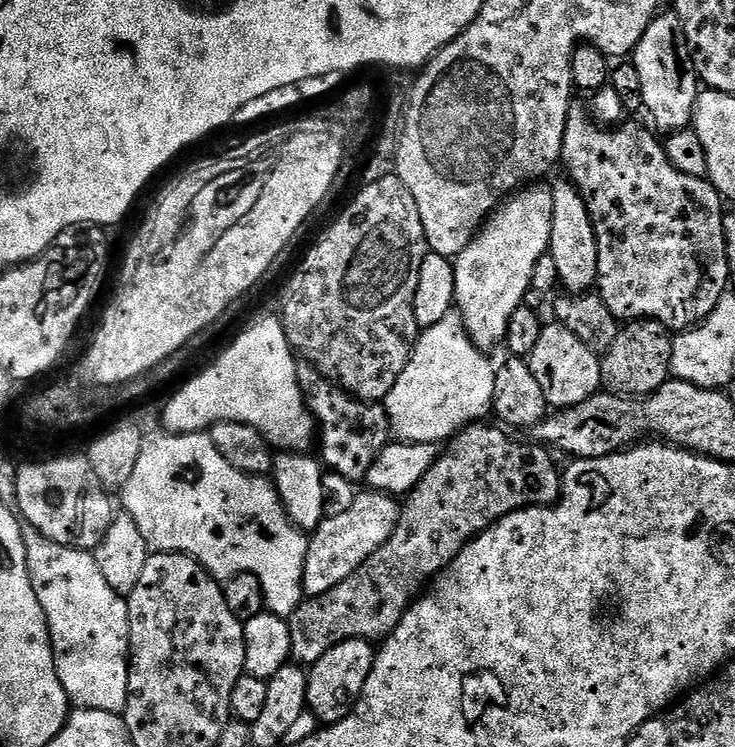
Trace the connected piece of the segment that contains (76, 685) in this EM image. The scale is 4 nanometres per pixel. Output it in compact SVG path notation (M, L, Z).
M20 520L26 546L26 566L46 614L54 666L73 709L123 713L128 701L128 601L106 582L91 551L50 542Z

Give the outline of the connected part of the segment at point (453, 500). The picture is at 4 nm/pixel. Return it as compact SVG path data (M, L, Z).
M477 422L470 424L467 428L461 428L451 440L447 441L445 448L448 449L446 449L445 452L443 449L443 451L437 455L434 466L430 466L430 470L420 479L418 486L414 486L414 490L408 493L406 499L403 501L400 509L400 521L392 537L378 550L374 550L374 554L370 554L370 558L366 558L366 562L362 562L362 566L358 566L358 570L354 570L354 574L350 574L350 578L346 578L346 582L338 582L338 586L334 586L334 590L326 590L326 594L322 594L321 596L307 597L304 603L296 607L296 612L288 620L288 625L290 626L290 650L292 651L292 660L295 661L295 663L301 666L314 665L318 662L318 658L322 658L322 654L326 654L326 650L330 650L334 646L338 646L347 640L383 641L396 629L398 622L402 622L402 618L408 615L408 609L412 607L417 597L429 587L430 582L435 580L436 577L447 568L448 563L450 563L474 537L480 536L490 525L496 523L497 520L501 520L502 517L508 516L512 512L518 511L520 508L542 508L551 506L560 499L562 472L559 467L556 467L554 462L550 462L549 449L535 442L523 444L522 441L515 440L512 436L507 436L507 434L503 432L503 430L505 431L503 427L500 427L501 429L495 428L494 425L488 423L489 422Z

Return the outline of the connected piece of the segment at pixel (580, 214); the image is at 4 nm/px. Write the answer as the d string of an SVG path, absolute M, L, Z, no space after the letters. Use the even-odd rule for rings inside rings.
M561 178L557 184L551 185L551 190L554 214L550 222L548 252L554 258L554 267L558 270L559 287L568 294L591 293L598 279L598 242L590 210L586 210L586 202L571 180Z

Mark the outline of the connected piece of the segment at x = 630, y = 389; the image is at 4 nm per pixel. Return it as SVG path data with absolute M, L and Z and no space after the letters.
M657 320L629 321L621 327L608 353L601 357L601 387L616 396L648 396L671 377L673 337Z

